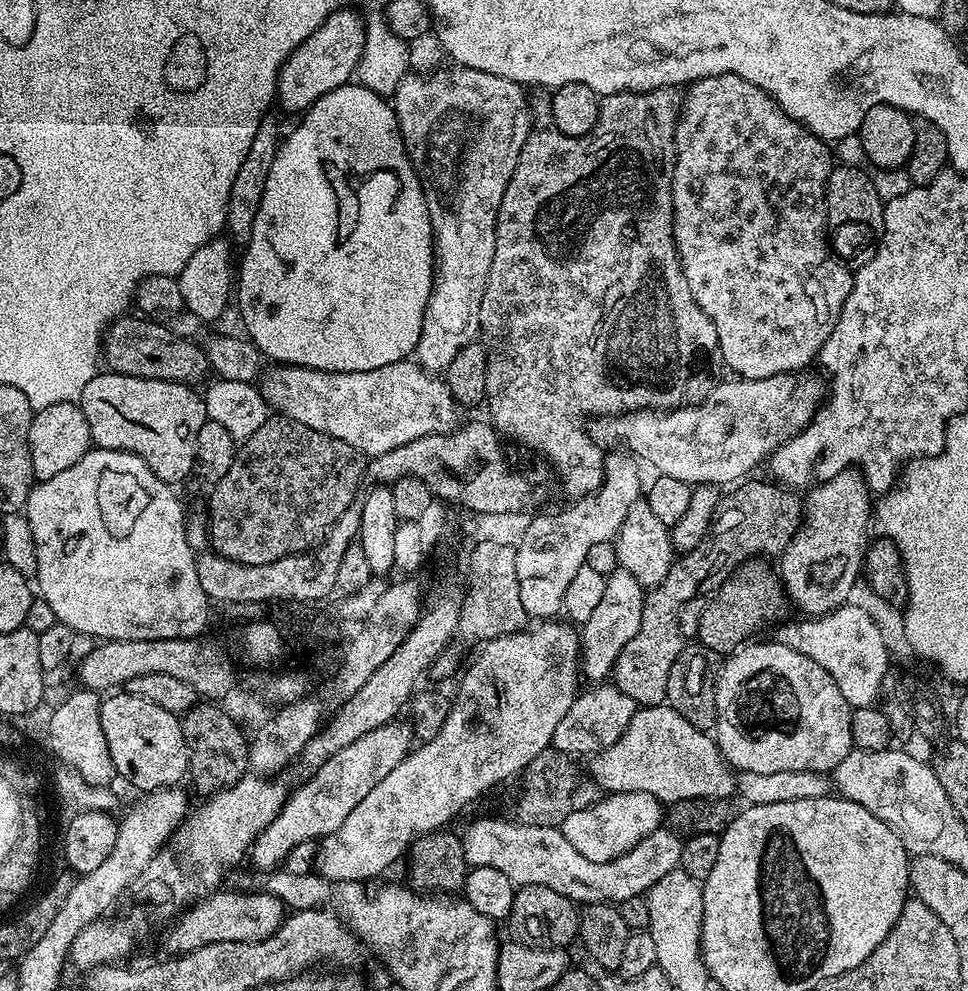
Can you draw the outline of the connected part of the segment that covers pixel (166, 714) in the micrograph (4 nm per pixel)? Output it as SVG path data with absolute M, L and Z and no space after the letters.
M116 690L111 694L105 695L100 701L100 713L102 714L102 734L106 734L106 746L110 746L110 758L112 764L116 767L116 776L119 779L129 780L134 787L137 788L137 793L143 794L153 792L159 788L174 788L181 783L180 779L189 775L188 770L188 747L186 746L186 738L182 734L182 726L180 725L181 717L170 710L162 710L162 706L156 705L154 702L146 702L146 698L138 698L134 694L130 694L126 690Z

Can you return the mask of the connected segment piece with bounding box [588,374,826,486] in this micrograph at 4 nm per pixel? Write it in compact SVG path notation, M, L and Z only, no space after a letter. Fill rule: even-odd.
M800 374L795 378L771 376L761 380L721 379L709 396L696 404L685 403L683 406L661 412L645 410L626 412L619 416L597 416L591 421L592 426L589 426L588 433L592 441L605 450L615 449L617 447L615 444L628 444L627 451L633 457L639 458L644 464L648 463L652 468L657 468L655 471L659 475L678 478L678 482L686 482L693 486L697 484L732 486L741 478L747 477L749 475L747 472L759 460L765 461L791 436L797 436L814 418L814 414L825 399L826 384L819 375L818 377L804 375L808 374Z

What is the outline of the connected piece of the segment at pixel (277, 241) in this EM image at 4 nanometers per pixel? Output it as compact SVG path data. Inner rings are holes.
M349 82L343 84L341 88L330 90L318 102L314 102L308 111L303 113L303 120L298 130L294 134L283 137L282 143L276 152L273 166L270 167L269 177L266 179L266 190L262 194L262 202L258 206L258 218L254 218L254 230L250 234L246 247L243 249L244 257L238 260L238 279L234 284L234 300L240 303L240 316L244 319L244 324L248 327L247 335L253 344L256 345L265 357L280 366L295 366L297 368L317 368L323 372L361 372L362 370L378 370L382 366L390 366L390 362L411 357L416 351L416 343L420 337L420 327L422 318L426 310L426 302L432 293L432 282L434 279L434 237L432 234L432 219L426 206L424 191L420 185L420 180L416 176L416 171L412 165L412 160L408 157L408 151L404 148L404 140L400 137L400 127L396 121L396 109L385 97L379 96L374 90L365 88L359 82Z

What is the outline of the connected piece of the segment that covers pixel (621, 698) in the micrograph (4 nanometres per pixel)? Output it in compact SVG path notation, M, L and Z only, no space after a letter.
M600 682L589 688L592 688L589 692L581 691L576 697L570 710L563 715L562 722L555 727L551 740L551 747L559 752L567 752L573 758L588 758L614 746L614 742L622 738L626 726L630 726L638 707L634 698L630 698L630 694L622 694L615 683Z

